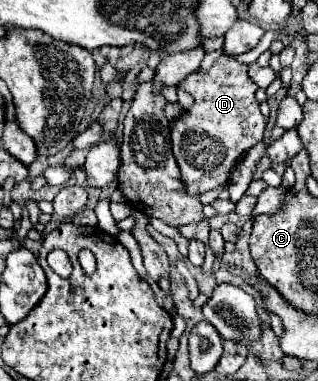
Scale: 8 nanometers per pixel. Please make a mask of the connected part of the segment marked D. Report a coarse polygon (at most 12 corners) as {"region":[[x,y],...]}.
{"region":[[222,53],[178,85],[196,101],[172,123],[186,193],[230,179],[262,141],[244,63]]}

